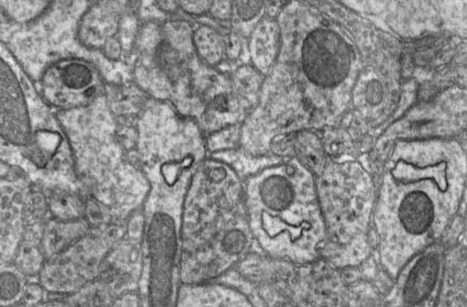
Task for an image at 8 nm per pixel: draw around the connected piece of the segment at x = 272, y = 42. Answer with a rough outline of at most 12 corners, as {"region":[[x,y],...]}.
{"region":[[265,16],[248,39],[251,66],[268,76],[280,49],[276,19]]}

